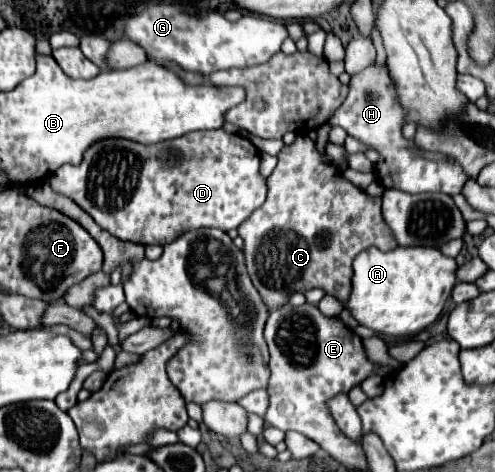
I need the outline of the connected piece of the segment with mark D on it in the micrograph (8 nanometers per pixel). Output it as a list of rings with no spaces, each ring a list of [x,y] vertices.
[[[224,129],[196,131],[156,145],[144,145],[120,137],[100,139],[86,149],[82,163],[62,165],[52,175],[52,189],[74,199],[114,237],[140,245],[166,245],[192,227],[218,227],[222,231],[236,229],[266,201],[268,191],[266,179],[260,175],[260,151],[252,141]]]

